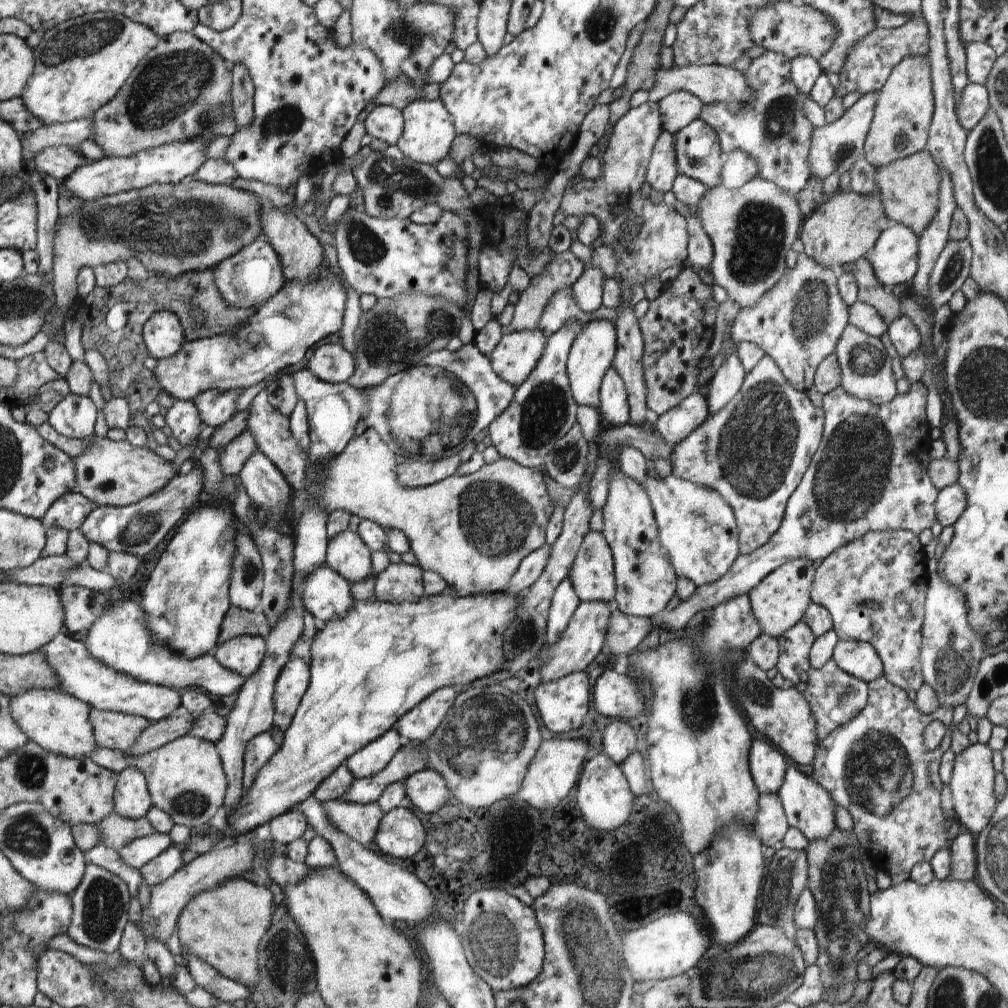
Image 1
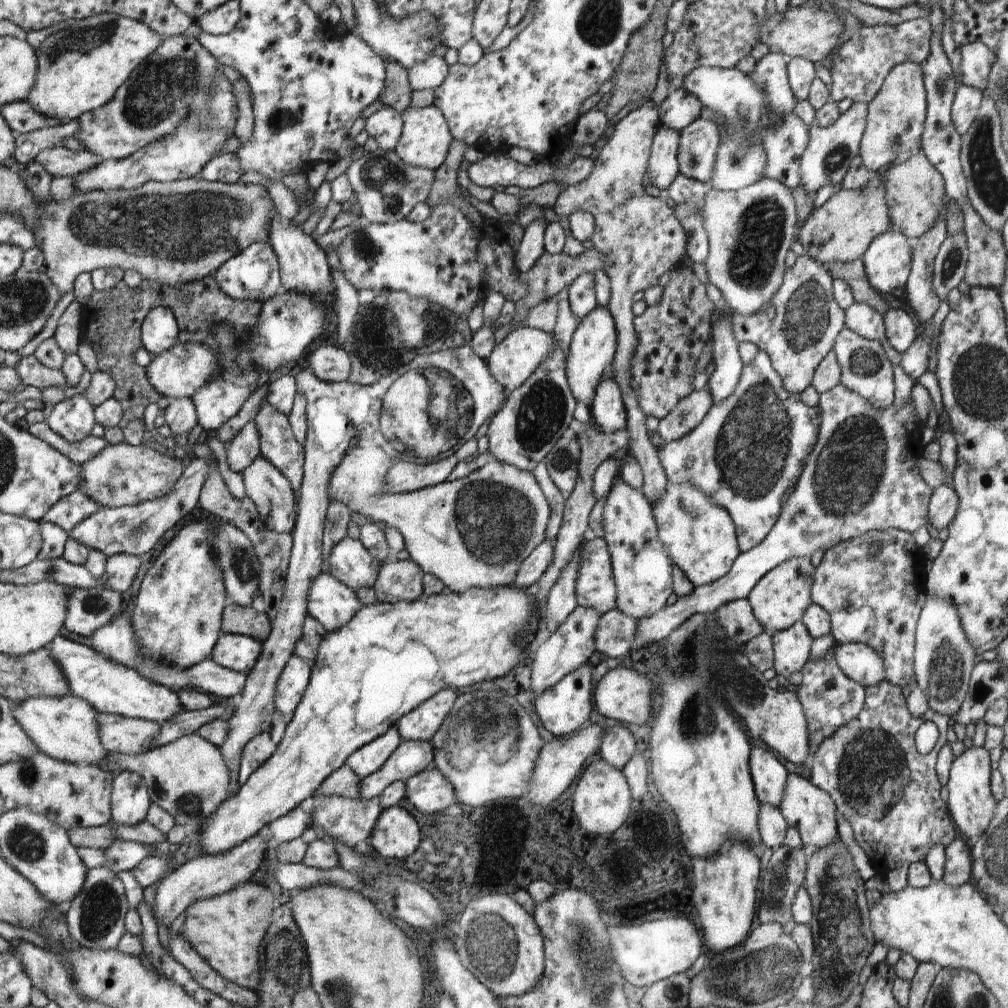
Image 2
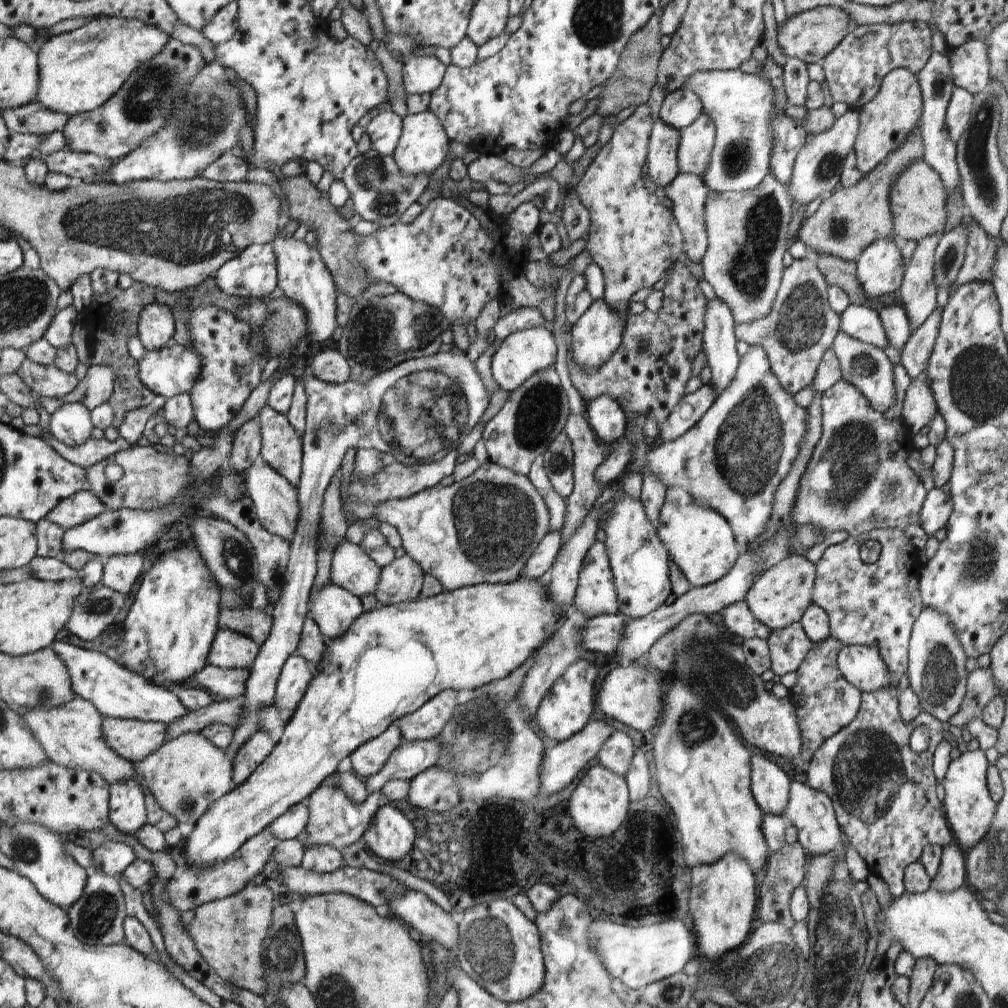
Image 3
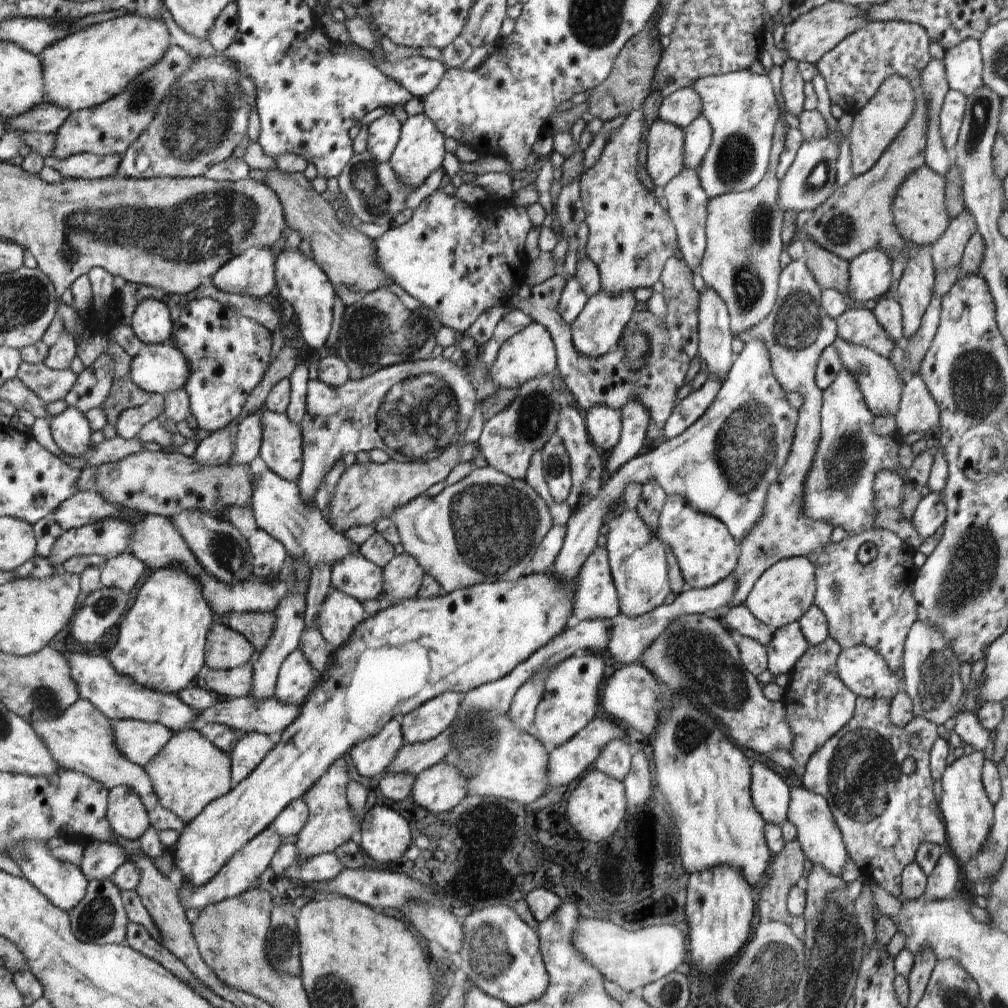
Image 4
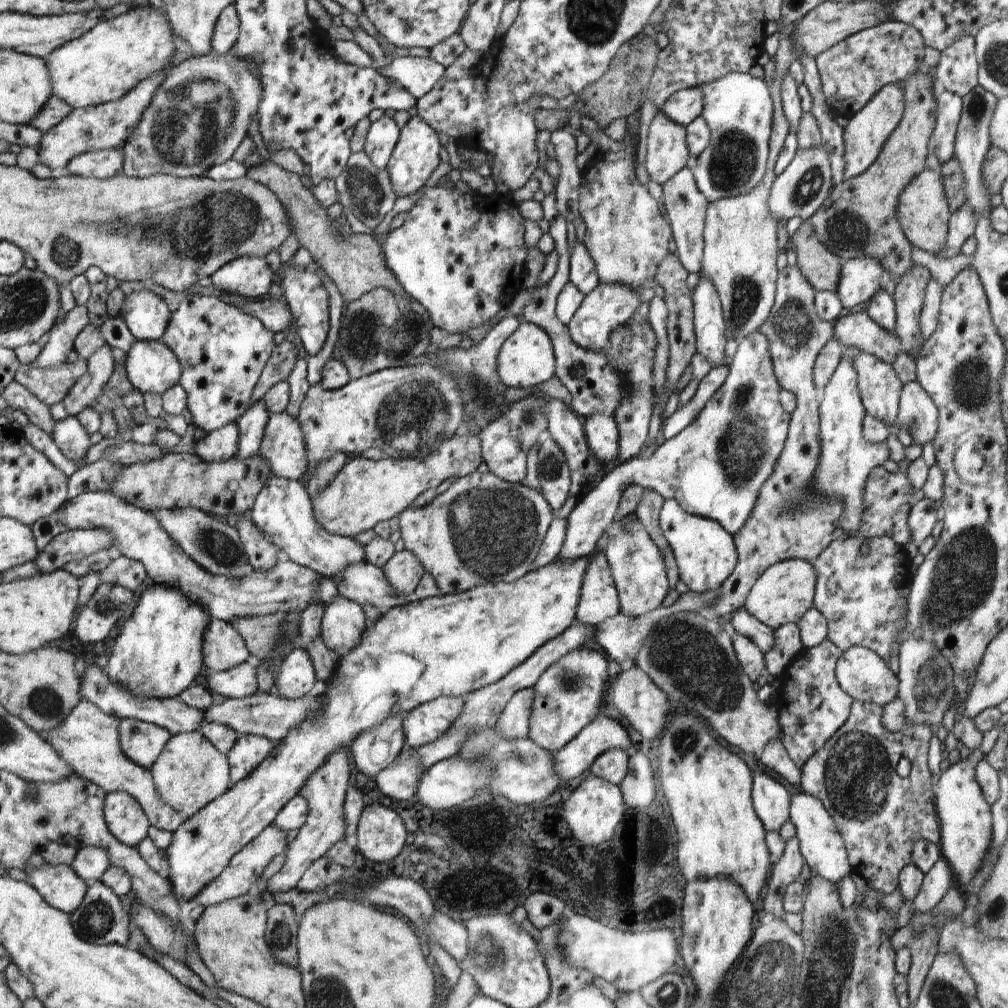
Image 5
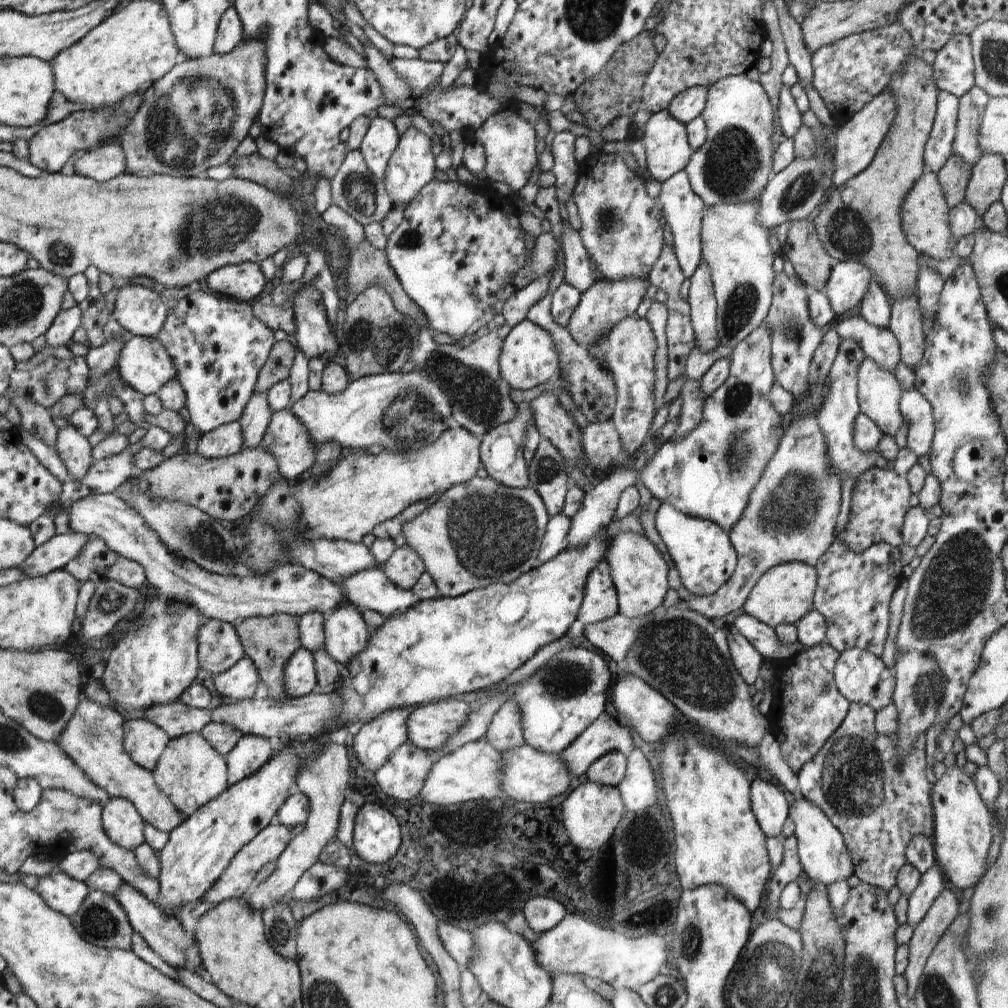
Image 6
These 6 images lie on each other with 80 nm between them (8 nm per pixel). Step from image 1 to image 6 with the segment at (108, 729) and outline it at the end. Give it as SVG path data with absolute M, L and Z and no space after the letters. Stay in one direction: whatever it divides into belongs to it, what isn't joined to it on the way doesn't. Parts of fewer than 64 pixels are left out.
M130 718L124 727L123 748L130 754L132 761L153 772L171 737L158 725L142 719Z

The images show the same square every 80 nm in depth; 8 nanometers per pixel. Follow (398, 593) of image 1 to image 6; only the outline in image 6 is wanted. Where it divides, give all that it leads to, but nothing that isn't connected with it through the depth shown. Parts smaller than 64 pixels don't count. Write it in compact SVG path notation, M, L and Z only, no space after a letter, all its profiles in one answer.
M403 545L382 566L383 573L391 582L404 590L412 590L424 576L423 558L410 546Z

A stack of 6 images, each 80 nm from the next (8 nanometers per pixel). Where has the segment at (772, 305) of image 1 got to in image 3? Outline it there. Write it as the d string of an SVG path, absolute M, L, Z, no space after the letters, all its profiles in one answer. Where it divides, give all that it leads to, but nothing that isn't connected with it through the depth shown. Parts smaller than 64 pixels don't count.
M808 254L806 257L794 259L792 264L784 269L771 313L751 323L735 325L736 340L744 340L750 346L760 345L766 351L774 376L780 381L782 388L791 395L802 389L812 388L813 390L813 380L818 365L824 353L833 345L833 340L836 338L838 332L841 331L840 315L833 311L833 308L827 301L828 287L824 277L816 266L814 254Z

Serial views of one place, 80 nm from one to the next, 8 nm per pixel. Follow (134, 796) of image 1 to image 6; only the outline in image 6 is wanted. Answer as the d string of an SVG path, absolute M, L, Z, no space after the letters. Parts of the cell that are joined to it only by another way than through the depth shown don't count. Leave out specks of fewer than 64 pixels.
M111 797L103 805L103 826L111 840L124 849L135 852L146 842L147 822L128 798Z

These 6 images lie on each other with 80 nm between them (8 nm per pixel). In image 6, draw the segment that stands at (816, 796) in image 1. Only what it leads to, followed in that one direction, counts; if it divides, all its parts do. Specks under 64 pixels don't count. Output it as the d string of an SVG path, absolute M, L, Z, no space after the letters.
M793 799L790 804L789 818L795 826L793 836L796 836L798 857L802 869L813 883L830 885L840 880L848 880L853 876L853 865L846 850L842 834L828 820L828 816L810 800Z

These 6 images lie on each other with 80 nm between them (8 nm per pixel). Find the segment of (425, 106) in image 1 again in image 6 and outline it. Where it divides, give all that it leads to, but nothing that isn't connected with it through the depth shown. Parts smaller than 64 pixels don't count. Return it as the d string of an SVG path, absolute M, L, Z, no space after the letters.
M410 126L404 132L394 155L391 157L390 166L387 168L384 179L387 192L391 194L391 200L395 206L399 206L381 222L382 232L387 237L390 237L390 234L402 223L404 218L403 208L405 208L406 204L414 199L416 194L432 180L432 168L434 168L434 156L430 152L430 138L424 132L416 129L414 126Z

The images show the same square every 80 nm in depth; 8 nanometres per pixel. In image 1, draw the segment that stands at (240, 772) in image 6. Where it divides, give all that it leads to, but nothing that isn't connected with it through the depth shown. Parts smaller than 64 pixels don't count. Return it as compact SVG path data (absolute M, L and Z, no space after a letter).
M268 732L257 734L254 738L251 738L246 749L246 770L243 772L243 789L250 791L256 772L266 766L274 758L275 752L279 750L276 742L272 740L272 736Z

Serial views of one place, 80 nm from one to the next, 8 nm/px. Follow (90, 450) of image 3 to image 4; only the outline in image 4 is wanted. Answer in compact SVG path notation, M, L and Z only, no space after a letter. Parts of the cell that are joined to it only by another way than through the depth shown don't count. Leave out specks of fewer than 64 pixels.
M116 436L111 439L104 439L99 445L96 446L96 450L86 452L87 463L86 466L92 465L99 467L104 463L115 463L144 451L142 443L138 437L126 440L120 436Z

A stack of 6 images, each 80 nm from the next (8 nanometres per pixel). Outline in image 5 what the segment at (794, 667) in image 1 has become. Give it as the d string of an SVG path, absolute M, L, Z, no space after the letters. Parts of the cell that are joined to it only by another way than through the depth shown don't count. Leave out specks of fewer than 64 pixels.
M787 623L774 630L774 646L765 654L765 673L771 680L778 678L802 648L798 624Z

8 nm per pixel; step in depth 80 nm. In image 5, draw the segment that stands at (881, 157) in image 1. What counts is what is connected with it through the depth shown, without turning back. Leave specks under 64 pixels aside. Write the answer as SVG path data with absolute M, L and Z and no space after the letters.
M902 82L886 84L843 128L844 140L844 181L863 174L874 164L876 158L900 120L904 118L906 102Z

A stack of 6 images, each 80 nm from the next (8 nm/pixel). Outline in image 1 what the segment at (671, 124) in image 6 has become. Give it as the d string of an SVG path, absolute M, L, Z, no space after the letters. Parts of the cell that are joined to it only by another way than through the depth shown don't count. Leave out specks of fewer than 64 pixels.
M663 130L658 135L647 166L646 182L664 194L671 190L678 173L675 136Z

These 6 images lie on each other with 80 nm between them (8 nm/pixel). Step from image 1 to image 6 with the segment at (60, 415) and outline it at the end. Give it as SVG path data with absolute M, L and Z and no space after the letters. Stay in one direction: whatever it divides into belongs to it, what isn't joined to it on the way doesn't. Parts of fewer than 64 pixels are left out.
M72 424L57 430L55 449L68 470L68 478L74 478L74 480L84 478L84 474L94 463L92 448L88 438L84 437Z

